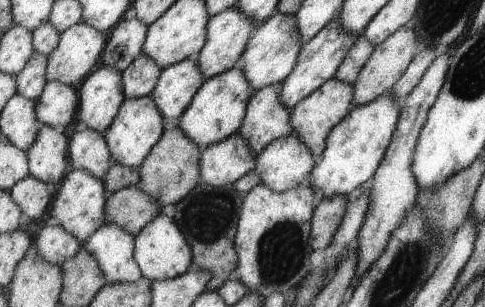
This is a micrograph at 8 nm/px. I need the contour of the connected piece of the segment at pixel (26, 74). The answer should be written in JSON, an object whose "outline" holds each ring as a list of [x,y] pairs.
{"outline":[[[42,54],[34,56],[16,76],[18,94],[26,99],[39,100],[48,83],[47,69],[48,57]]]}

